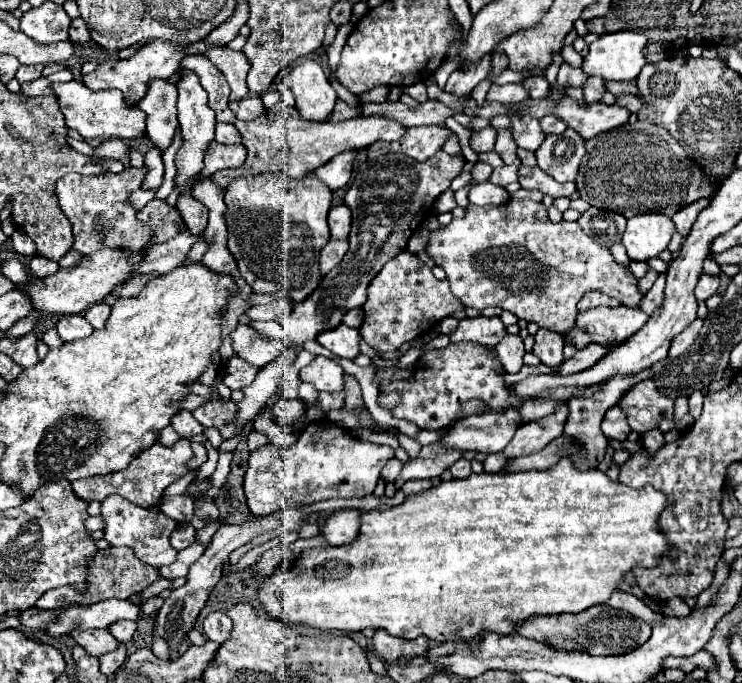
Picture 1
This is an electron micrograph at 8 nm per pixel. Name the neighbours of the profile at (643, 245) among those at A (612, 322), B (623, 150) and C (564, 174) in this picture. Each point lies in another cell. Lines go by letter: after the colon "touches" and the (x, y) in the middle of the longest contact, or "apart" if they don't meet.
A: apart
B: touches (649, 213)
C: apart

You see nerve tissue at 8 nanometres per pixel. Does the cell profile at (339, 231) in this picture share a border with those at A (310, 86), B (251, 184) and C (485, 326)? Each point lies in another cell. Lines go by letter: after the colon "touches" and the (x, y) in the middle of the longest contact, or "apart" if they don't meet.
A: apart
B: touches (328, 223)
C: apart

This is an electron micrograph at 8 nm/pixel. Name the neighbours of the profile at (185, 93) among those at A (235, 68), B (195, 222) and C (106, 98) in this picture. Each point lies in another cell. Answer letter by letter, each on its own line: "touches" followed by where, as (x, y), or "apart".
A: apart
B: touches (190, 182)
C: apart

